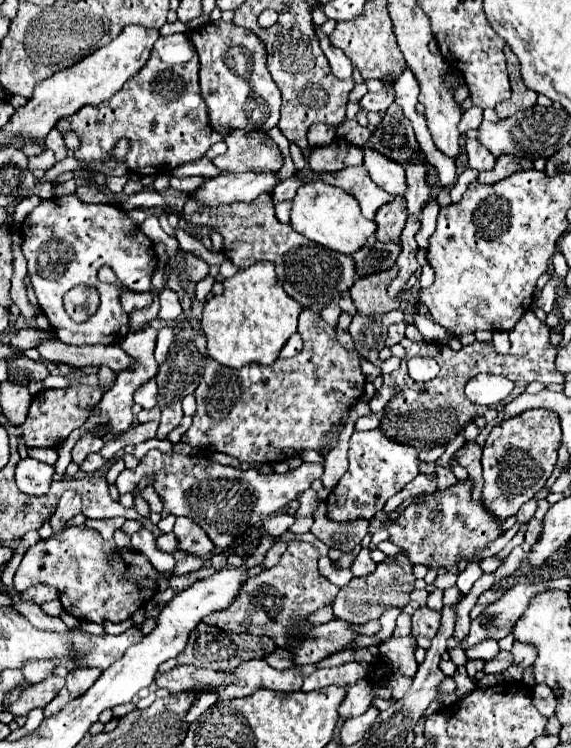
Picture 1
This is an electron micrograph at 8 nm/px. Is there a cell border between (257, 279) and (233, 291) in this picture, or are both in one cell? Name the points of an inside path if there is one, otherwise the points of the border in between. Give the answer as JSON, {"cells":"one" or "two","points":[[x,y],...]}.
{"cells":"one","points":[[257,290],[240,293]]}

